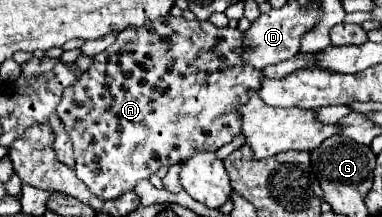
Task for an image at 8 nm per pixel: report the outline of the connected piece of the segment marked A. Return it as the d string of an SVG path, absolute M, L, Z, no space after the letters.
M163 16L159 20L149 20L147 24L139 26L139 28L125 28L119 32L117 42L107 48L105 52L101 52L99 56L93 58L93 64L89 70L85 70L79 80L71 86L63 90L63 100L57 106L59 118L63 120L63 126L67 128L67 134L71 136L73 142L73 150L75 150L75 174L79 176L79 180L83 180L87 184L87 188L97 194L103 196L105 200L113 200L119 198L123 192L133 190L135 184L143 178L149 178L151 174L155 174L161 166L173 166L179 160L183 160L185 156L191 156L191 152L195 150L219 150L223 144L231 142L235 136L241 134L241 114L239 114L239 106L243 106L249 100L249 90L259 90L261 82L263 82L263 72L251 66L245 66L245 62L241 60L241 54L247 50L247 46L243 44L243 32L239 28L217 28L211 22L199 22L199 20L185 20L185 18L173 18Z

